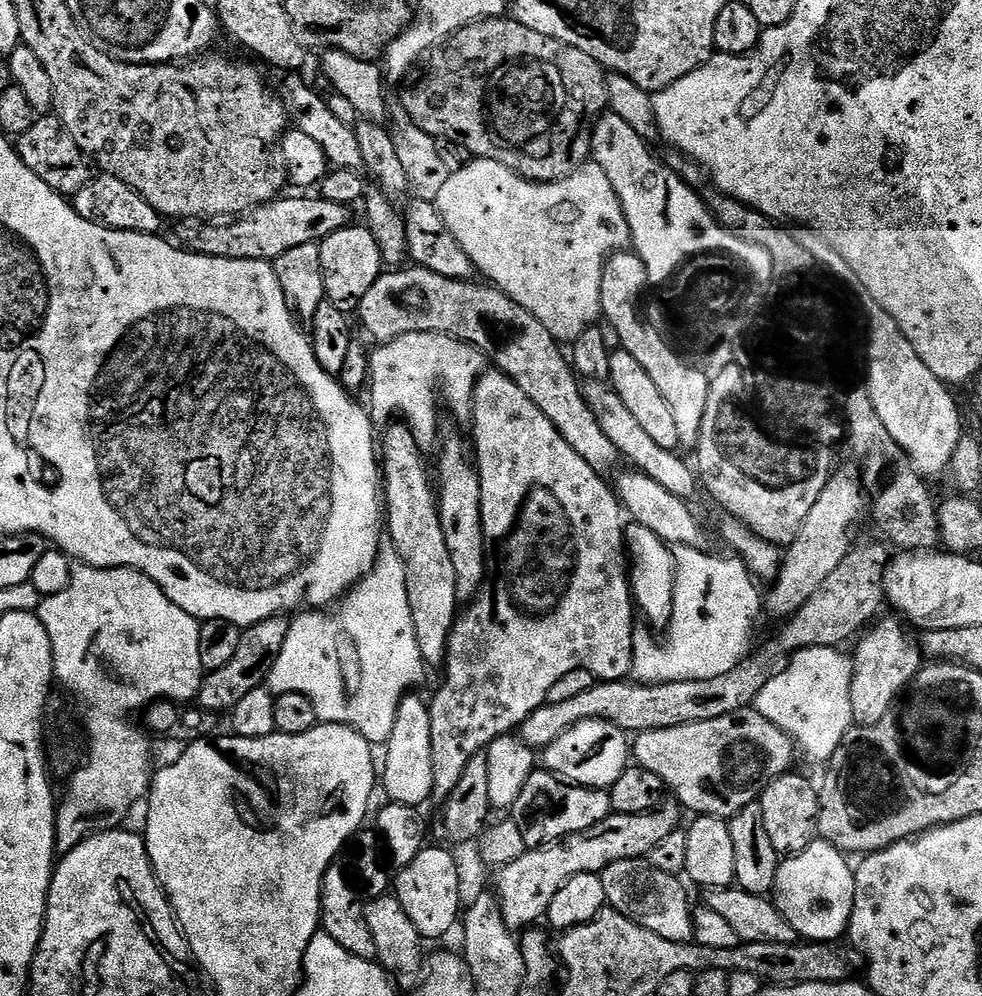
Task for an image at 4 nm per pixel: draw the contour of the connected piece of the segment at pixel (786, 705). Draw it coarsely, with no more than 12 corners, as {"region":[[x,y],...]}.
{"region":[[803,648],[783,665],[776,725],[827,765],[854,724],[852,660]]}

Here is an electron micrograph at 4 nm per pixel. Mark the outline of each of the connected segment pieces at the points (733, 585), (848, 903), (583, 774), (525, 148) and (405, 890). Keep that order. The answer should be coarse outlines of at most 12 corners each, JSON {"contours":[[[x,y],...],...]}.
{"contours":[[[675,549],[664,644],[634,634],[631,679],[718,678],[762,592],[743,560]],[[816,838],[781,859],[782,918],[808,942],[848,931],[856,874]],[[605,720],[567,728],[542,764],[581,788],[611,788],[630,740]],[[494,16],[402,96],[412,123],[524,179],[591,157],[590,54]],[[425,846],[394,876],[428,942],[462,916],[451,851]]]}

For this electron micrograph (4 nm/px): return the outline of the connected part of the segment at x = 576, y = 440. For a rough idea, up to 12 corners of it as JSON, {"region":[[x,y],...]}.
{"region":[[381,271],[358,309],[388,344],[477,348],[595,472],[618,461],[569,357],[487,282]]}

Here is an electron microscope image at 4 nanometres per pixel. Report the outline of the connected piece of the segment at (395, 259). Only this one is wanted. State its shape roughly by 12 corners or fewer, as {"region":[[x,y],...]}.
{"region":[[384,124],[355,125],[367,193],[366,226],[385,265],[408,260],[406,222],[388,196],[409,189]]}

